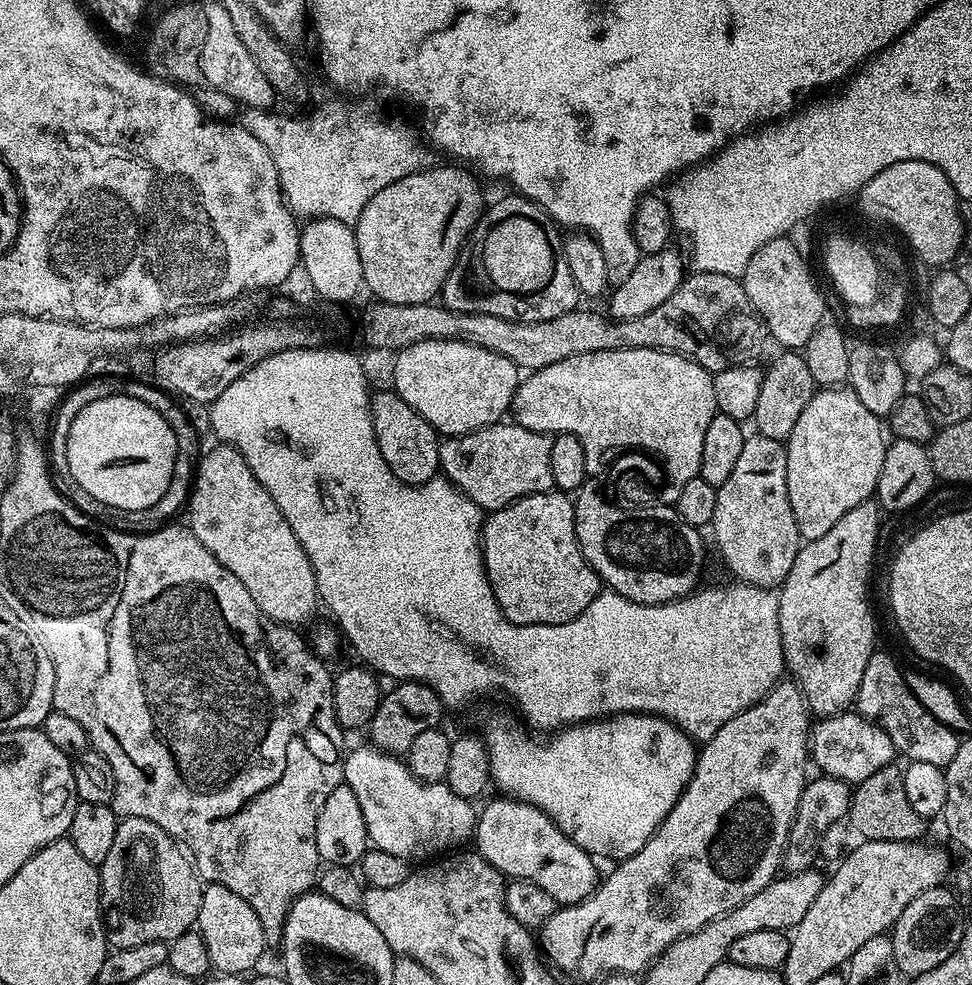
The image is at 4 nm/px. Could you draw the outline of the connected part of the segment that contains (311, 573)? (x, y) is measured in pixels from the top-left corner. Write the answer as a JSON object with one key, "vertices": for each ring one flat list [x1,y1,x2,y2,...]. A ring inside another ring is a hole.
{"vertices":[[227,442,215,446,217,448,210,449,208,453,205,451,199,457,190,499,186,504,187,523,198,542,206,546,206,550,210,550,210,554,214,554,214,558,218,558,218,562,226,566,226,570,230,570,230,574,246,586,246,590,250,590,250,598,254,598,265,618,285,626,301,626,311,618,316,600,318,604,316,572,308,560,308,552,298,542,290,522,286,522,274,498,252,477,250,466,240,451]]}

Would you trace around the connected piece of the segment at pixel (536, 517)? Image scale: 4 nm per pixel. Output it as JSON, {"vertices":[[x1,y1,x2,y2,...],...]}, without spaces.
{"vertices":[[551,490,546,492,535,492,533,496,523,496,520,500,508,504,504,508,499,508,496,512,491,513,487,517,488,521,482,524,482,551,484,553,484,573,488,575,488,581,492,587,492,597,498,602,500,612,511,624,517,626,555,626,565,624,574,618,578,618,578,614,588,611,590,602,594,602,594,598,601,595,602,581,597,572,592,569,584,555,580,552,580,539,576,536,576,509,573,501,569,499,565,493,559,490]]}

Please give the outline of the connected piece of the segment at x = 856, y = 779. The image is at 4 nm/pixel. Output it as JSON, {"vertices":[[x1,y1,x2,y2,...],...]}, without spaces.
{"vertices":[[855,710,839,712,837,716,826,716,819,721,820,724,810,732,810,760,817,764,823,775,834,779,843,780,855,786,861,784,874,770,885,768,897,759,896,748,890,738,877,724,867,720]]}

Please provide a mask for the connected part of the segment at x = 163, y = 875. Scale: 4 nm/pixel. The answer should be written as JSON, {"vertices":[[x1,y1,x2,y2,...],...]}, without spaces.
{"vertices":[[123,817,116,825,114,846,110,846,110,854,98,871,102,919,113,949,155,940,171,942,195,925,202,881,181,845,162,826,146,818]]}

